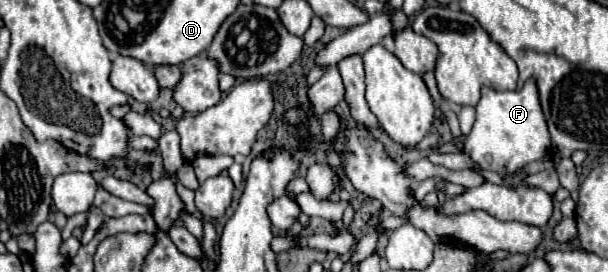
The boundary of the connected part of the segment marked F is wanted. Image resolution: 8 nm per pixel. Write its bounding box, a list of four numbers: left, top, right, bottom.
[464,78,550,174]

